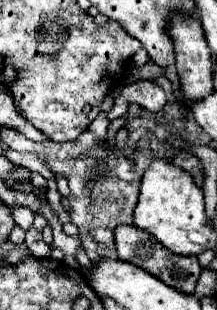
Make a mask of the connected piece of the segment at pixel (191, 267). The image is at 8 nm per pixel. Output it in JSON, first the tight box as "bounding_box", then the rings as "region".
{"bounding_box":[114,226,200,294],"region":[[[118,226],[114,230],[114,240],[116,240],[116,250],[118,250],[118,258],[130,264],[136,264],[140,268],[144,268],[146,272],[154,274],[156,278],[160,278],[162,282],[166,282],[168,286],[192,294],[196,280],[200,276],[200,264],[196,256],[176,256],[172,254],[168,248],[164,248],[152,234],[148,234],[146,230],[140,230],[136,226]]]}

